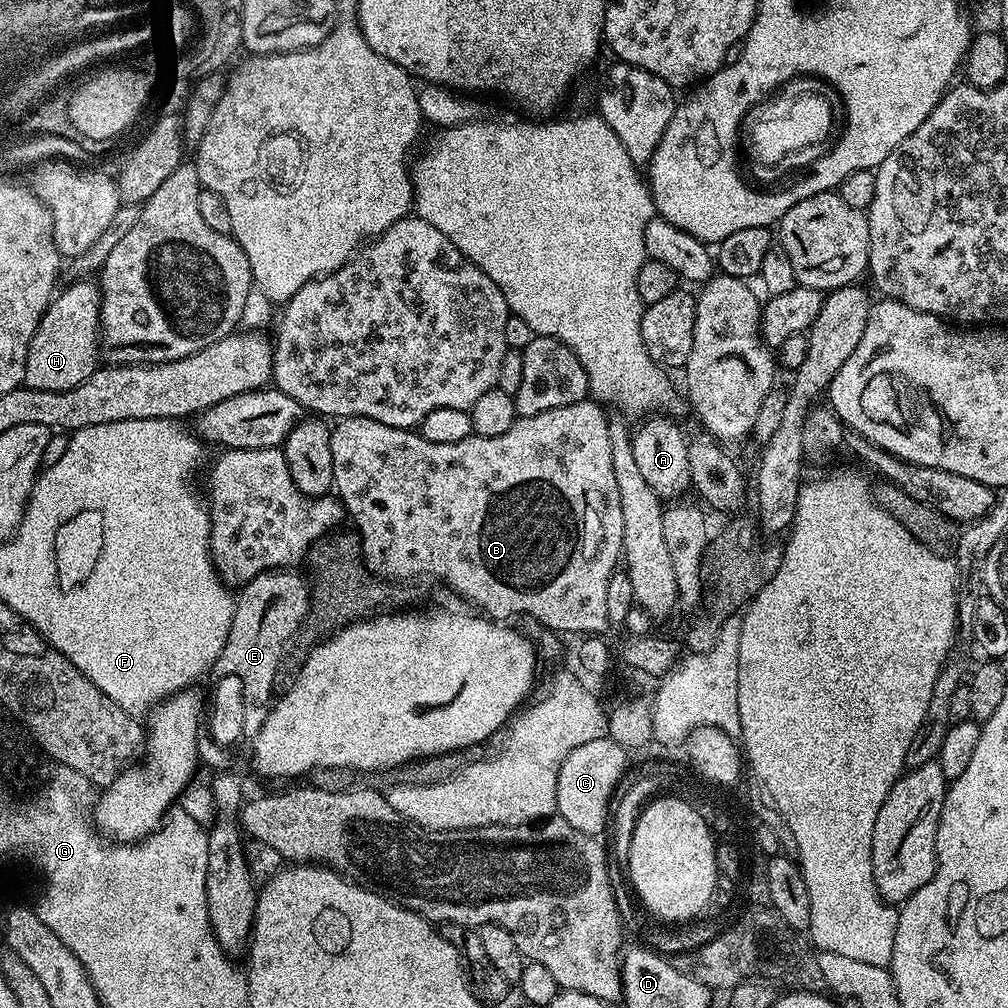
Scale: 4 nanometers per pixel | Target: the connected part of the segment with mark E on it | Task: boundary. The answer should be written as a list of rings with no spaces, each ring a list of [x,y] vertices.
[[[276,568],[272,572],[258,574],[250,582],[246,582],[235,593],[236,609],[234,618],[230,622],[230,634],[226,638],[226,646],[222,646],[222,654],[218,654],[214,665],[217,677],[233,675],[242,682],[242,701],[245,703],[244,731],[256,734],[266,722],[268,710],[274,703],[272,691],[276,688],[276,675],[280,672],[280,663],[284,660],[284,651],[288,643],[296,636],[296,631],[304,624],[304,619],[309,619],[312,607],[312,594],[310,584],[296,573],[296,570]]]

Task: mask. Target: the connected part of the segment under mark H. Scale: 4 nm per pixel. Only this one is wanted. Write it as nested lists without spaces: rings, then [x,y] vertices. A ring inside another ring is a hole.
[[[91,279],[78,280],[67,285],[69,288],[57,291],[52,297],[48,309],[38,322],[38,330],[34,330],[34,338],[30,342],[30,350],[26,354],[26,374],[24,384],[34,390],[74,390],[90,374],[94,374],[98,361],[102,356],[100,338],[100,286]]]

